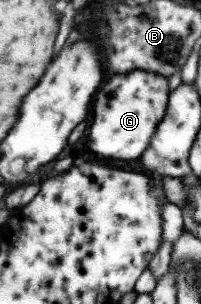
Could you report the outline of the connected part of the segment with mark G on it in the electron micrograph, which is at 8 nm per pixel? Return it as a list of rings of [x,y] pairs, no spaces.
[[[138,69],[109,77],[97,93],[93,106],[94,126],[90,128],[90,136],[85,134],[84,137],[89,148],[92,152],[126,162],[140,159],[167,116],[170,96],[170,80],[158,73]]]

